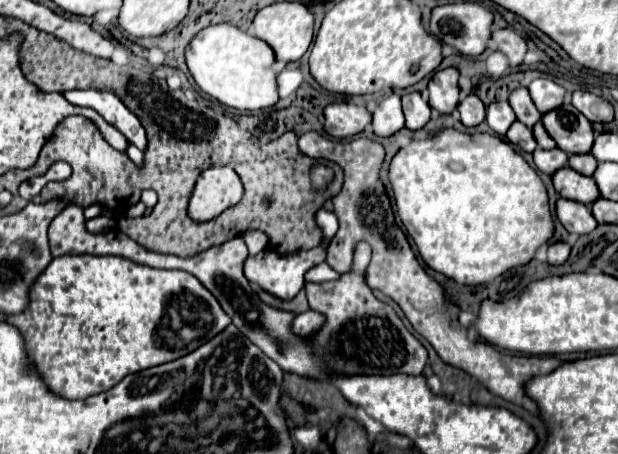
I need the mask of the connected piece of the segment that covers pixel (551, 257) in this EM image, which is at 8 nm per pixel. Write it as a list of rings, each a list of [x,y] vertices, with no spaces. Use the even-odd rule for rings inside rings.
[[[556,242],[556,244],[550,244],[548,246],[548,264],[552,266],[560,266],[568,260],[570,256],[570,246],[564,244],[564,242]]]

